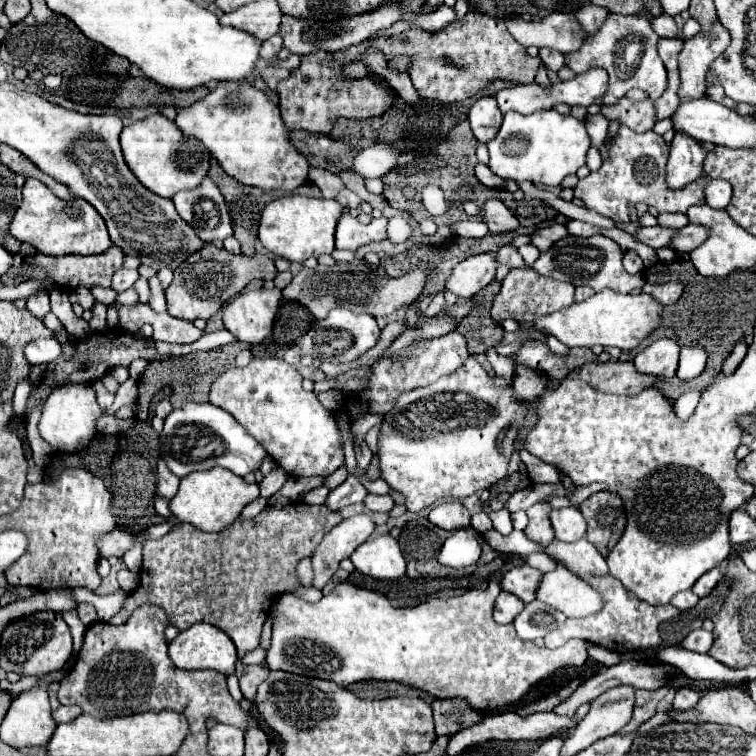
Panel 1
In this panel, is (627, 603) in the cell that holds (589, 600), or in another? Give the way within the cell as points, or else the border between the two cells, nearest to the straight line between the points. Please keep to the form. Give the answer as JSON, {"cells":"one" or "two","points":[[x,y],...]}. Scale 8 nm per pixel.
{"cells":"two","points":[[566,617],[584,618],[599,613],[603,609],[604,598],[587,580]]}

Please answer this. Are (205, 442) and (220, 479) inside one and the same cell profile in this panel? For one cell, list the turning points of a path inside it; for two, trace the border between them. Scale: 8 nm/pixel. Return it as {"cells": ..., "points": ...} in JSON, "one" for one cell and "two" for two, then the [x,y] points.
{"cells":"two","points":[[180,479],[187,476],[187,474],[192,474],[199,470],[210,470],[214,467],[226,468],[231,470],[233,474],[243,477]]}

